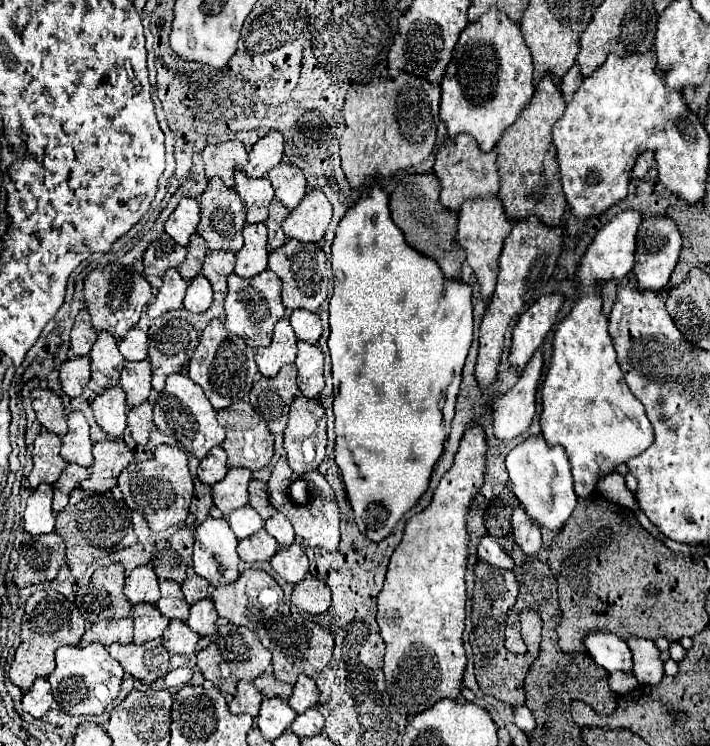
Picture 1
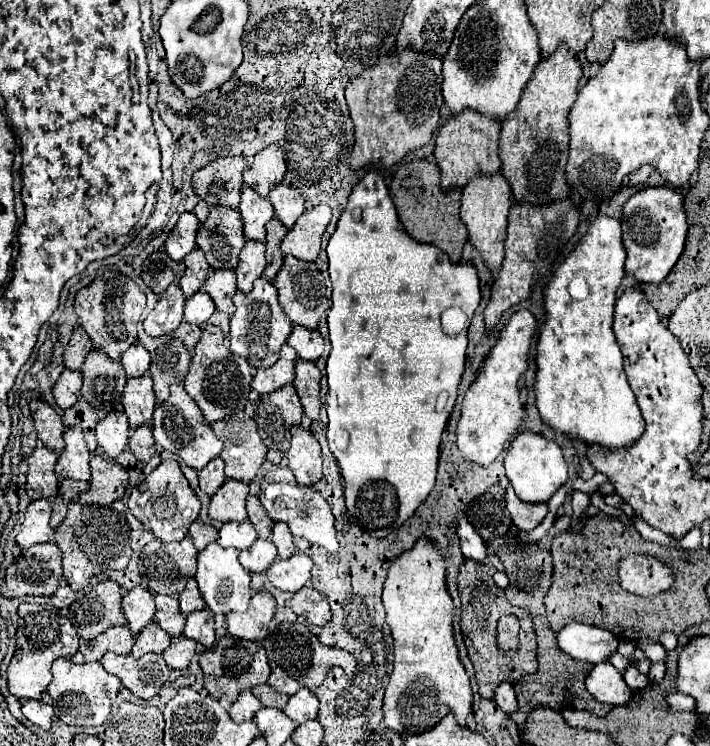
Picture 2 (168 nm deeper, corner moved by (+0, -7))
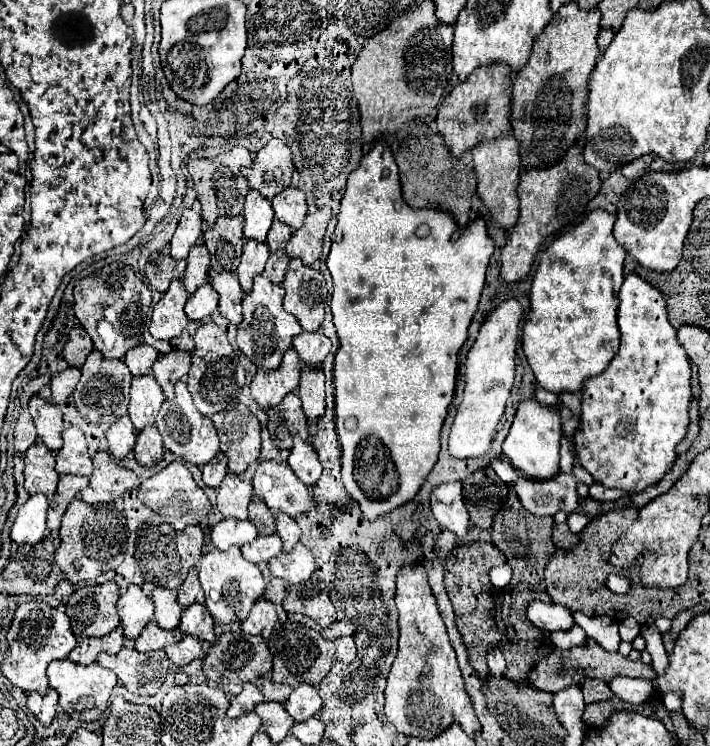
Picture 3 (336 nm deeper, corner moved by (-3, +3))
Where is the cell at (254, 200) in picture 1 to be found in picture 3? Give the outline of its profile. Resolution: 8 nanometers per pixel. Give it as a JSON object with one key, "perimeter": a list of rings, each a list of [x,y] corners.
{"perimeter":[[[251,190],[245,200],[243,218],[245,218],[245,228],[243,228],[245,238],[265,242],[267,232],[273,222],[271,202],[267,198],[263,198],[261,194],[257,194],[257,190]]]}

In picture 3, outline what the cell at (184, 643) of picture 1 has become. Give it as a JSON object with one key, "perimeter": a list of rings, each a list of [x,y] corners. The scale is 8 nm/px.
{"perimeter":[[[183,636],[181,642],[173,644],[173,646],[167,646],[165,648],[165,654],[167,658],[177,664],[177,666],[185,666],[189,662],[193,662],[195,658],[201,658],[203,656],[203,646],[197,638],[193,636]]]}

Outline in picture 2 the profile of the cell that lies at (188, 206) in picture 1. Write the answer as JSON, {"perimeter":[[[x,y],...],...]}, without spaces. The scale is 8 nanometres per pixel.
{"perimeter":[[[184,212],[180,214],[178,224],[174,230],[168,234],[166,240],[166,252],[172,260],[180,262],[188,252],[194,250],[196,246],[196,230],[198,230],[198,218],[194,212]]]}

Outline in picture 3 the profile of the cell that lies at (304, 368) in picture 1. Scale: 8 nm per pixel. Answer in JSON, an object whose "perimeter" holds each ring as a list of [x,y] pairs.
{"perimeter":[[[303,366],[299,382],[299,398],[303,402],[303,412],[309,420],[317,420],[325,414],[325,376],[321,368]]]}

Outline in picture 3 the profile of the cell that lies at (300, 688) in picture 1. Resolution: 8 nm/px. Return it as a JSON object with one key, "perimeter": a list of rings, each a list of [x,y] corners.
{"perimeter":[[[299,684],[291,692],[291,696],[287,698],[285,710],[293,716],[295,722],[303,722],[303,720],[315,716],[321,710],[321,704],[323,704],[323,700],[319,698],[319,694],[317,694],[317,690],[313,686]]]}

